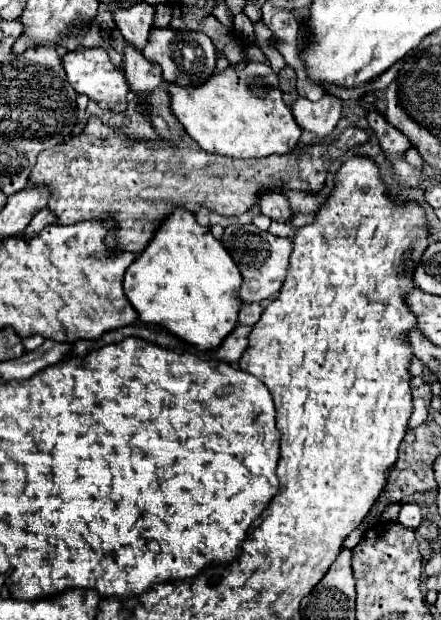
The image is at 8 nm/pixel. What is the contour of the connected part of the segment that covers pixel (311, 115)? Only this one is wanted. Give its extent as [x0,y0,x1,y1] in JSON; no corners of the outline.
[292,96,342,138]

